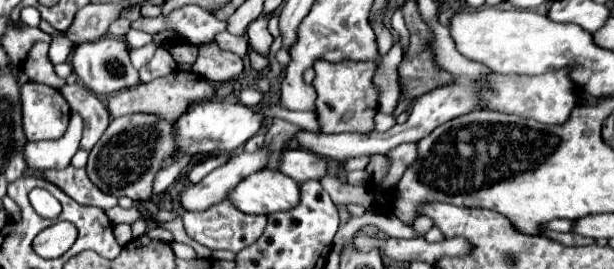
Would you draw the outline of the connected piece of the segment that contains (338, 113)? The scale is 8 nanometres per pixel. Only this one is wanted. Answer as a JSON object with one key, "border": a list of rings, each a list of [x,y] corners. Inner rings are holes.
{"border":[[[317,61],[313,65],[315,79],[313,89],[317,93],[315,99],[315,115],[321,125],[321,133],[371,133],[375,129],[375,115],[379,107],[379,89],[373,83],[373,75],[377,71],[375,61]]]}

